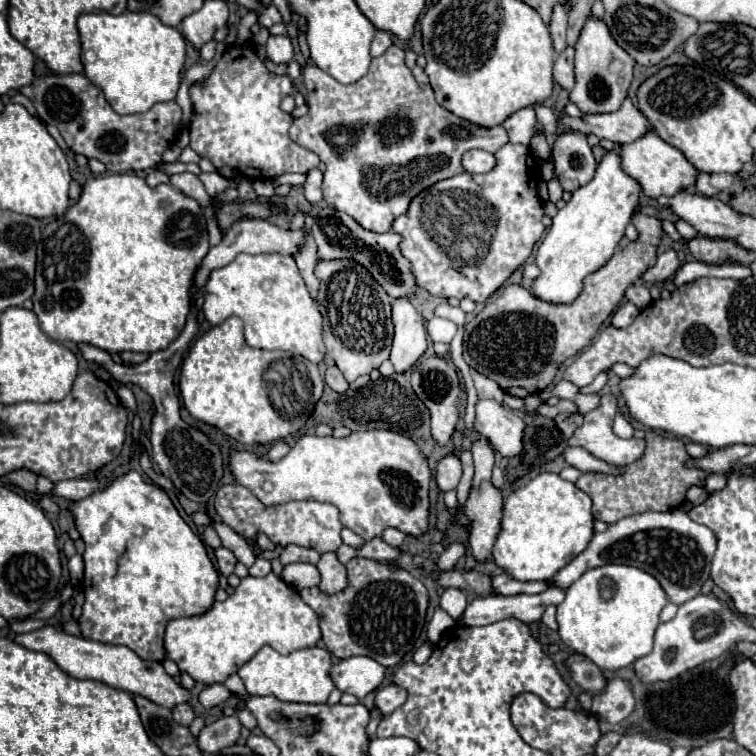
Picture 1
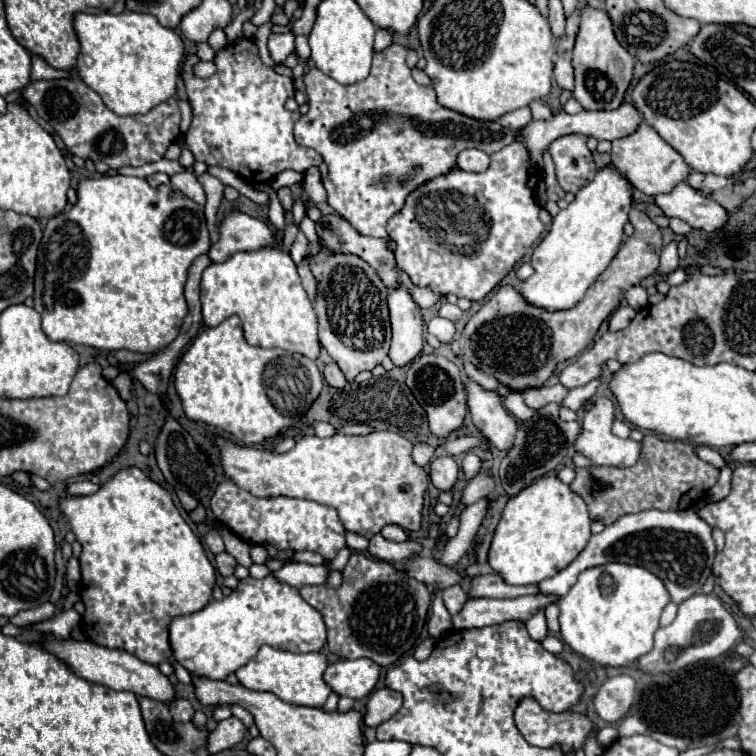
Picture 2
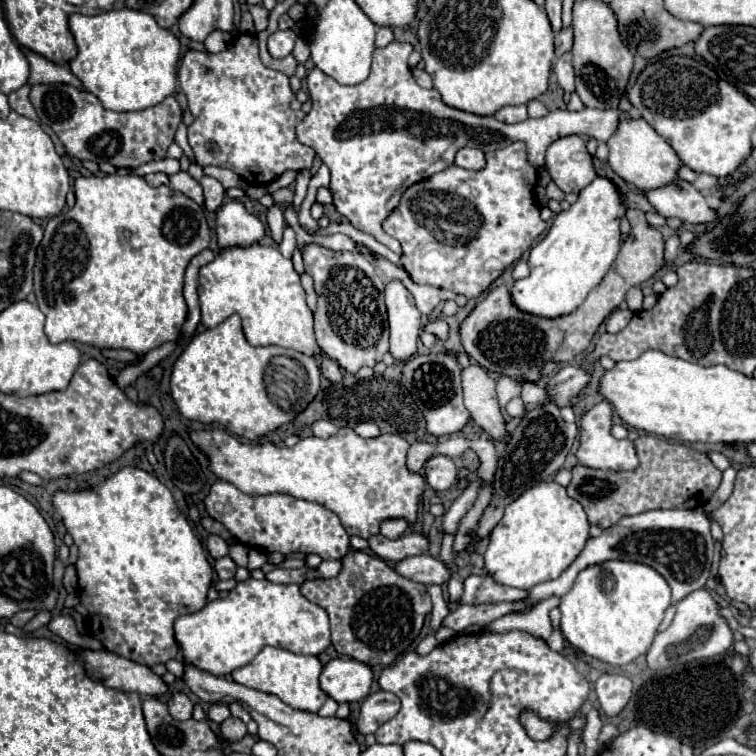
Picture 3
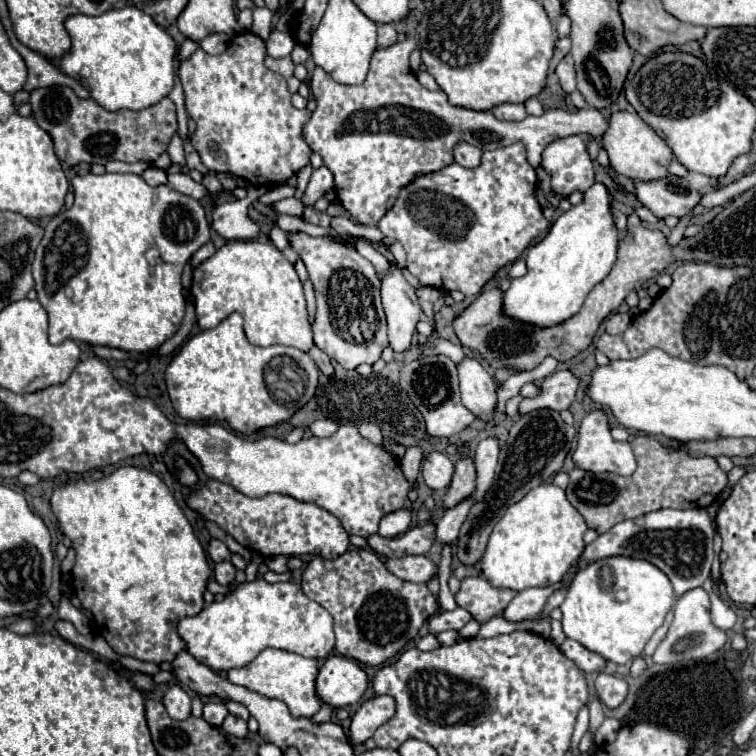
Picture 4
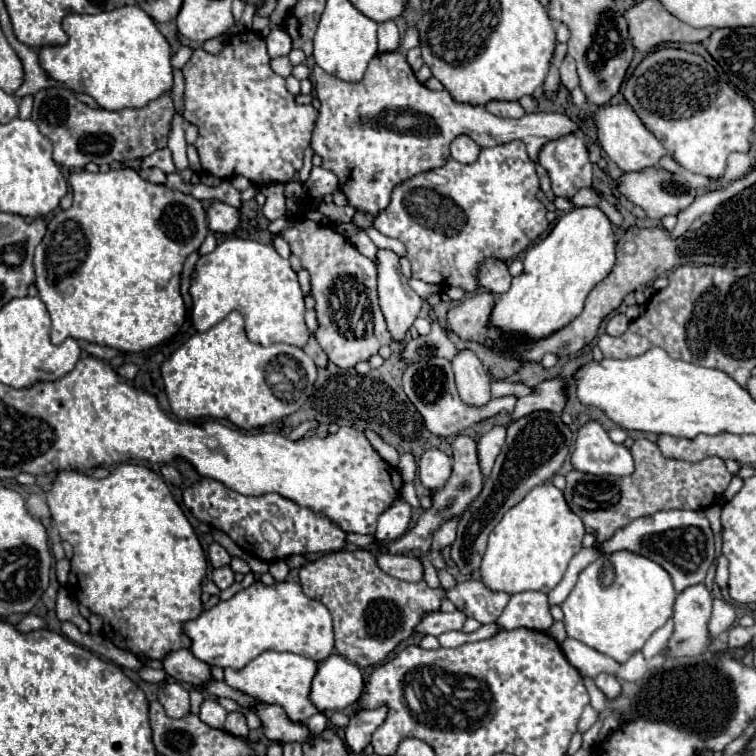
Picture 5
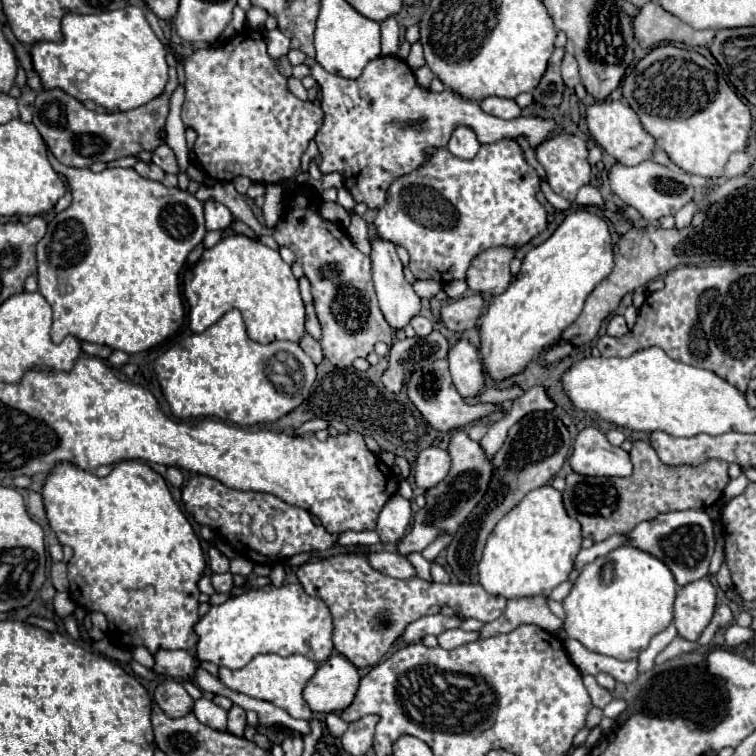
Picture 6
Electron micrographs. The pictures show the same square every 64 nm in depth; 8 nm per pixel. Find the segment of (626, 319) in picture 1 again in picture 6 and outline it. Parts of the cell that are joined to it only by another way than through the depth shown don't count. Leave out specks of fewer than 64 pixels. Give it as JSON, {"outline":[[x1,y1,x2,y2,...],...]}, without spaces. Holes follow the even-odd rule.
{"outline":[[614,316,610,322,608,322,608,334,610,336,614,336,614,338,620,338,620,336,624,336,628,332,628,328,626,328,626,322,624,322,624,316]]}

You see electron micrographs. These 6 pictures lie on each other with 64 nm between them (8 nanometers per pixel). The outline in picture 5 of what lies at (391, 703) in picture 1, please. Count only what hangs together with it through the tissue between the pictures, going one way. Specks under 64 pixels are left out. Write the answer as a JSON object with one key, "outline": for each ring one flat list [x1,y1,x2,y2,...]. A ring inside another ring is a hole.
{"outline":[[386,708,378,710,362,710,350,718,350,724,344,734,344,742,352,752,362,752,374,734,374,730,384,722,386,718]]}

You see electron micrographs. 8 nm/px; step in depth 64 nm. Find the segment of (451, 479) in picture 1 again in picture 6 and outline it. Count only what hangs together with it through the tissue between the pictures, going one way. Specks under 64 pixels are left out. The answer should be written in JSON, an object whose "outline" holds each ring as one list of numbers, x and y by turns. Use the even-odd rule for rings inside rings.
{"outline":[[426,448,416,456,416,462,412,466,412,474,416,480,416,486,428,490,436,486,450,470,450,456,446,450,440,448]]}

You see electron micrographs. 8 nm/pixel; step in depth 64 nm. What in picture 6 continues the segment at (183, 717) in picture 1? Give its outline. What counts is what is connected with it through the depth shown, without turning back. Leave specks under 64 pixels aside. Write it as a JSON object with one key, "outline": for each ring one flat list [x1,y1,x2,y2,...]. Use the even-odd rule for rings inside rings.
{"outline":[[164,680,164,682,160,682,156,686,156,690,154,690,154,702,170,718,186,716,192,710,192,706,194,706,194,700,190,698,190,694,176,680]]}

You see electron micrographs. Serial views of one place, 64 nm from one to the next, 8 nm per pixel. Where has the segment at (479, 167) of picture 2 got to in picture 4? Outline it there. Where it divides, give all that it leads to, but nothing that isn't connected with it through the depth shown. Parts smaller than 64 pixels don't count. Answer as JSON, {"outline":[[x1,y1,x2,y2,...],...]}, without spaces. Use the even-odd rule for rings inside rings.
{"outline":[[460,142,454,148,454,162,466,166,466,168,476,168,480,164,482,158,482,150,468,144,468,142]]}

